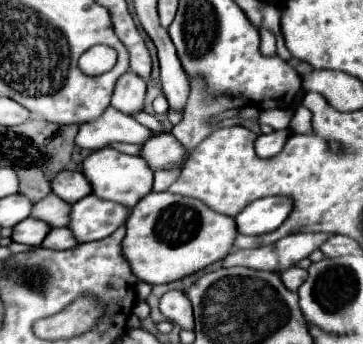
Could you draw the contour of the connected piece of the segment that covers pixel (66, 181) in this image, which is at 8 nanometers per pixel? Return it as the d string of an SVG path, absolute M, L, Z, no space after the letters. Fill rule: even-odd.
M64 170L52 180L52 192L62 200L74 204L76 200L82 200L84 196L88 196L92 188L90 188L90 182L86 182L86 176L82 172Z

